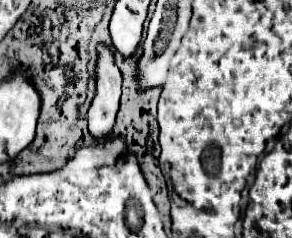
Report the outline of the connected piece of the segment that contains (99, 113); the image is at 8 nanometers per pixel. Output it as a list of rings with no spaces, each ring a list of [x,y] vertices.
[[[98,46],[98,78],[96,96],[88,110],[88,130],[92,138],[106,140],[112,136],[116,122],[120,94],[122,94],[122,74],[114,64],[114,56],[106,46]]]

